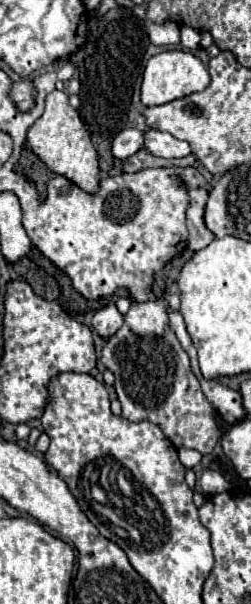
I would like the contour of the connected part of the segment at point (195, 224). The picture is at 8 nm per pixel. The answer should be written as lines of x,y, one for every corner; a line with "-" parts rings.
199,187
199,189
191,189
189,195
191,195
191,203
187,207
187,229
189,229
187,243
191,251
199,251
215,239
215,235
203,223
203,209
205,209
209,193
203,187

